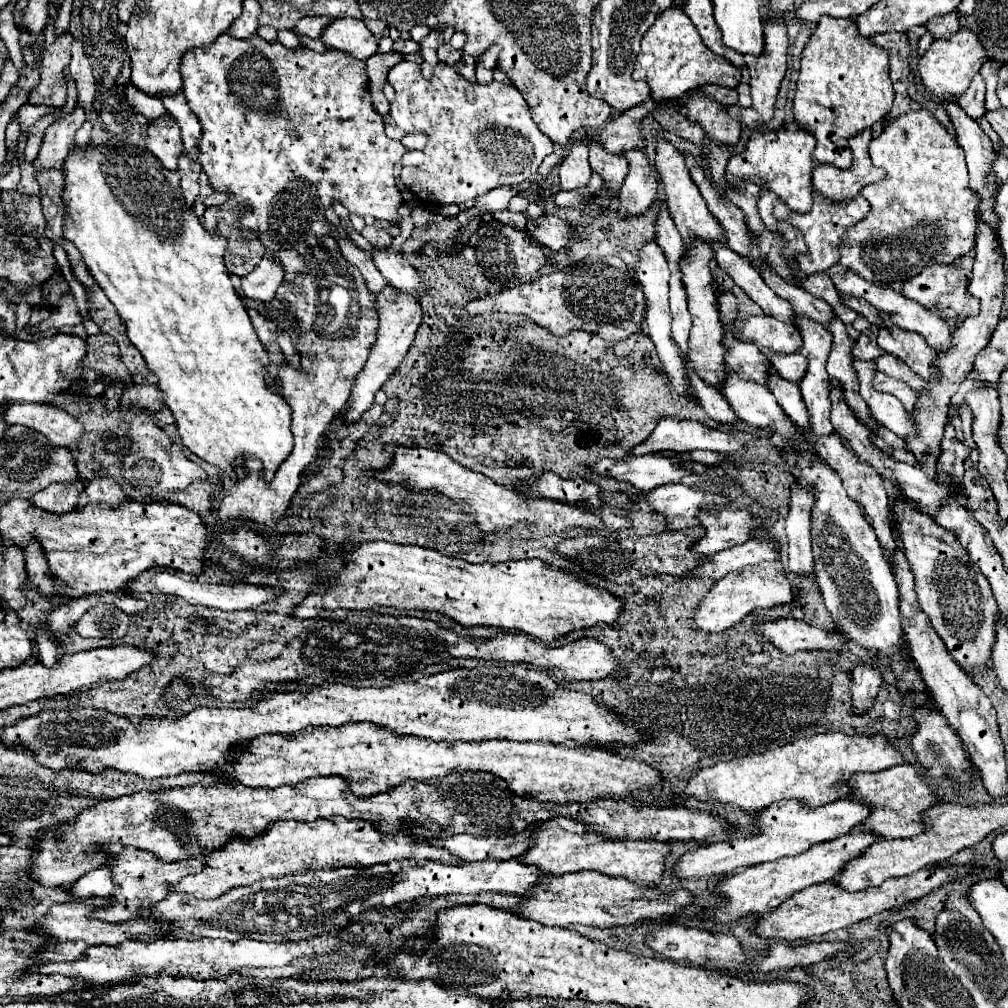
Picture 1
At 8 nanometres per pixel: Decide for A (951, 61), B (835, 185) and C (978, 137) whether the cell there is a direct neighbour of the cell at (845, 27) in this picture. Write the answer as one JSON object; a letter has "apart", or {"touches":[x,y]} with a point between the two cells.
{"A":"apart","B":{"touches":[851,153]},"C":"apart"}

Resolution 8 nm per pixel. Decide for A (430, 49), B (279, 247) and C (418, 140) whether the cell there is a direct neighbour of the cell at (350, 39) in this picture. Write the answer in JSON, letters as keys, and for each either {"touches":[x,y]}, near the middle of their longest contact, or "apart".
{"A":"apart","B":{"touches":[346,53]},"C":"apart"}

